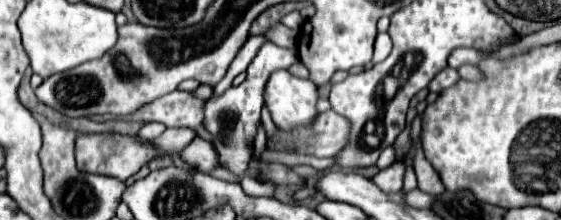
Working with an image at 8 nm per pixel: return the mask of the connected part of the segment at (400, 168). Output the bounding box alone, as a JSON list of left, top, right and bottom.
[373,162,405,192]

